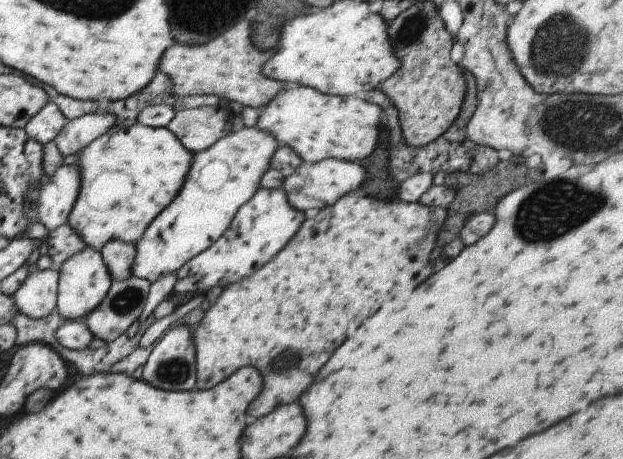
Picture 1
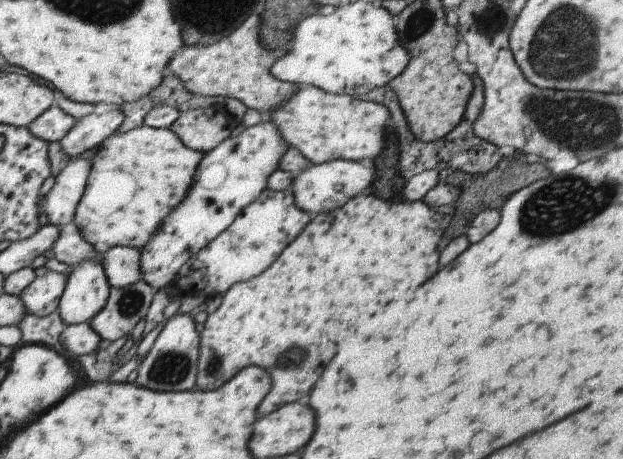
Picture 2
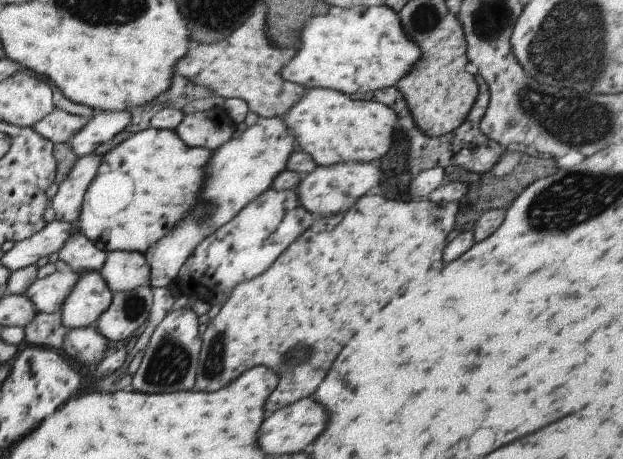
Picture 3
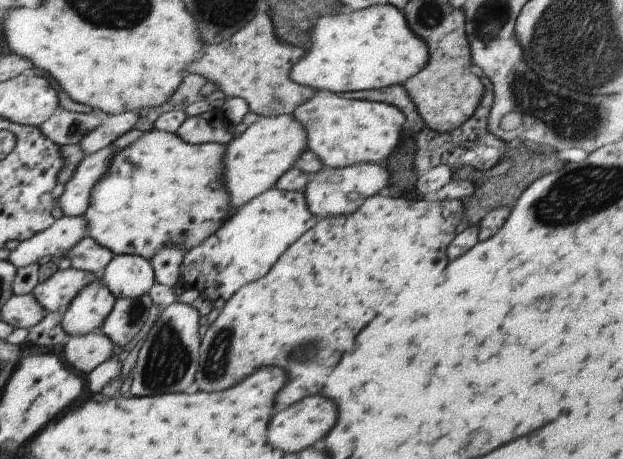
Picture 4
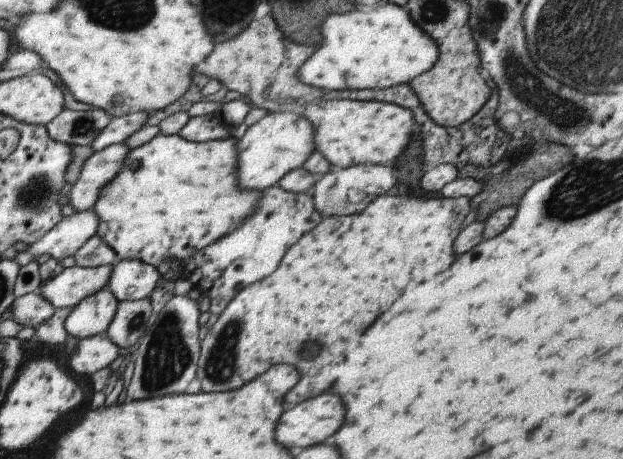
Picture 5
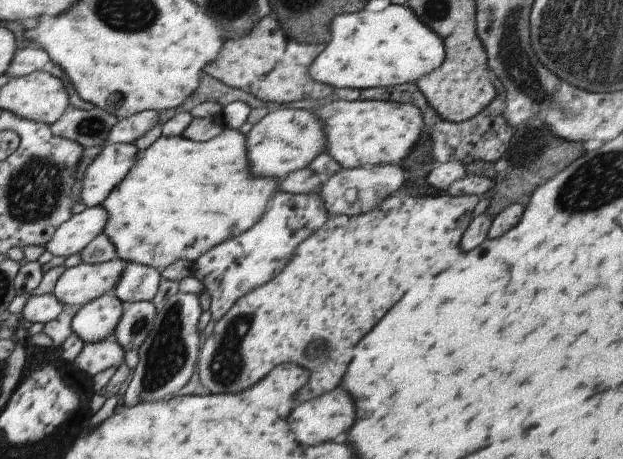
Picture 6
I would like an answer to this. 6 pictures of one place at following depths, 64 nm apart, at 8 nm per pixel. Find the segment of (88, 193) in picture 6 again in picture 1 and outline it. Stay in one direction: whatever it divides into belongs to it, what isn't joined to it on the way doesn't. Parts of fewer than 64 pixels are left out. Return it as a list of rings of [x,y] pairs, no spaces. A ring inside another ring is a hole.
[[[67,164],[59,166],[53,176],[45,178],[45,182],[37,186],[31,212],[35,212],[35,218],[41,226],[45,226],[51,232],[67,224],[67,214],[75,204],[79,184],[79,168],[75,164]]]

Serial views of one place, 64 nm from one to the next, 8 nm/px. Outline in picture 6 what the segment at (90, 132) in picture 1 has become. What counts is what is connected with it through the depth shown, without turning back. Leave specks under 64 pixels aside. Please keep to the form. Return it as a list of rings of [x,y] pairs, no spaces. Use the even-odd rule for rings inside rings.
[[[155,110],[139,112],[135,116],[129,116],[125,120],[119,120],[109,130],[107,140],[105,140],[103,146],[109,146],[109,144],[133,144],[137,138],[141,138],[155,124],[159,124],[159,112],[155,112]]]

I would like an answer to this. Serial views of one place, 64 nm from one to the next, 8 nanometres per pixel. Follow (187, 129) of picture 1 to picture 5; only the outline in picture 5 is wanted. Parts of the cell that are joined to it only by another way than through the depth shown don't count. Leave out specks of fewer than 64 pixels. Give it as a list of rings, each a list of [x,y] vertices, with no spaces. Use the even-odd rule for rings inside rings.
[[[209,114],[201,118],[189,118],[189,122],[179,130],[179,136],[189,142],[211,142],[211,140],[223,140],[229,138],[231,128],[223,122],[221,114]]]

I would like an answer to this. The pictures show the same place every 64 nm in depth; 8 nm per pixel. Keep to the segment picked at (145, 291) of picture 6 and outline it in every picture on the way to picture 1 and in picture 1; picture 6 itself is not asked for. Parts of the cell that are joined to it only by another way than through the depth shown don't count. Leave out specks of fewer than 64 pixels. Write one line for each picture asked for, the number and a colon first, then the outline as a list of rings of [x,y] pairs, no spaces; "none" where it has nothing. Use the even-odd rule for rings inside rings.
1: [[[111,238],[101,246],[101,258],[109,272],[111,282],[131,278],[133,256],[135,256],[135,246],[131,242],[121,242],[117,238]]]
2: [[[111,246],[101,256],[101,268],[109,282],[109,288],[125,288],[141,280],[139,250],[127,246]]]
3: [[[109,252],[99,274],[113,294],[147,288],[151,282],[149,264],[139,252]]]
4: [[[115,256],[99,276],[99,282],[115,296],[115,300],[145,296],[155,284],[153,266],[141,256]]]
5: [[[117,260],[107,284],[117,302],[137,302],[149,298],[157,288],[161,274],[155,266],[139,260]]]

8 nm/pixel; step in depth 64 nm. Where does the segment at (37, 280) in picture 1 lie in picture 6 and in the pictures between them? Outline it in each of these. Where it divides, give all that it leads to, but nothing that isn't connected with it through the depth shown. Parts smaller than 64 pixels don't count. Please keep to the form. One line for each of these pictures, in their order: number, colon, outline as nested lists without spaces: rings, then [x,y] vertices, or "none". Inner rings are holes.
2: [[[45,272],[43,276],[35,276],[21,292],[19,300],[27,312],[27,316],[49,316],[51,312],[57,312],[59,296],[65,288],[67,276],[57,272]]]
3: [[[73,270],[53,272],[47,278],[35,280],[29,286],[29,290],[25,292],[25,296],[33,302],[37,312],[53,314],[53,312],[59,312],[63,308],[63,302],[67,300],[71,290],[75,288],[77,280],[79,280],[79,274]]]
4: [[[75,268],[57,270],[51,278],[39,282],[31,294],[45,308],[45,312],[55,312],[61,308],[65,310],[83,288],[87,288],[99,278],[101,278],[99,274]]]
5: [[[113,264],[99,268],[81,268],[81,266],[65,268],[53,280],[43,282],[37,294],[47,298],[55,306],[55,310],[75,308],[79,302],[107,288],[113,268],[115,268]]]
6: [[[121,258],[103,262],[103,264],[79,264],[67,268],[63,276],[59,276],[51,294],[65,306],[81,308],[107,292],[113,292],[119,284],[119,278],[125,270],[127,262]]]

